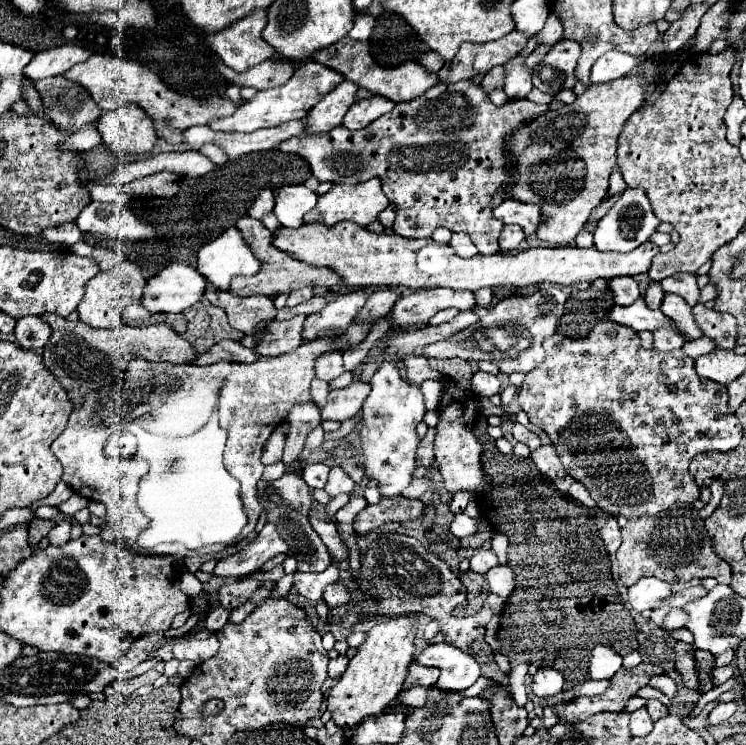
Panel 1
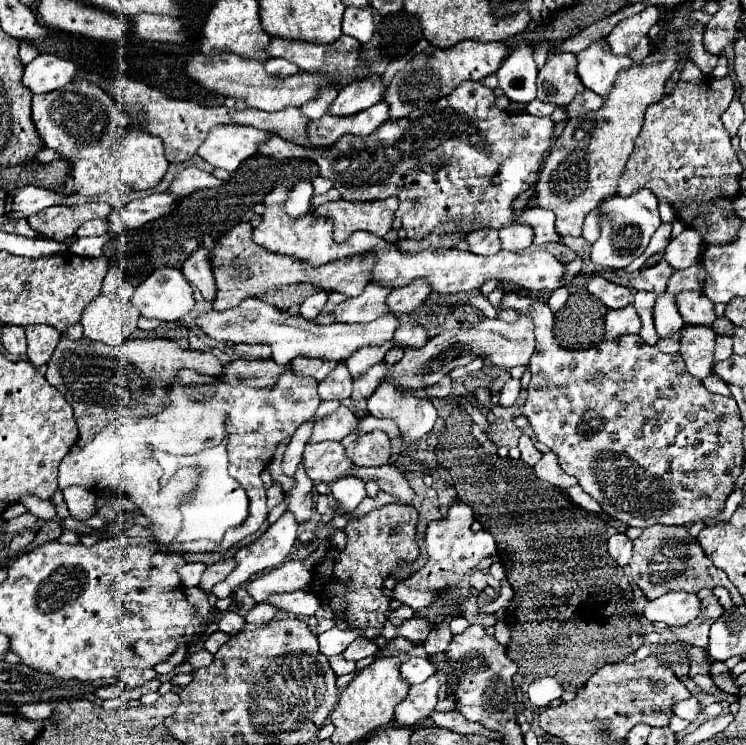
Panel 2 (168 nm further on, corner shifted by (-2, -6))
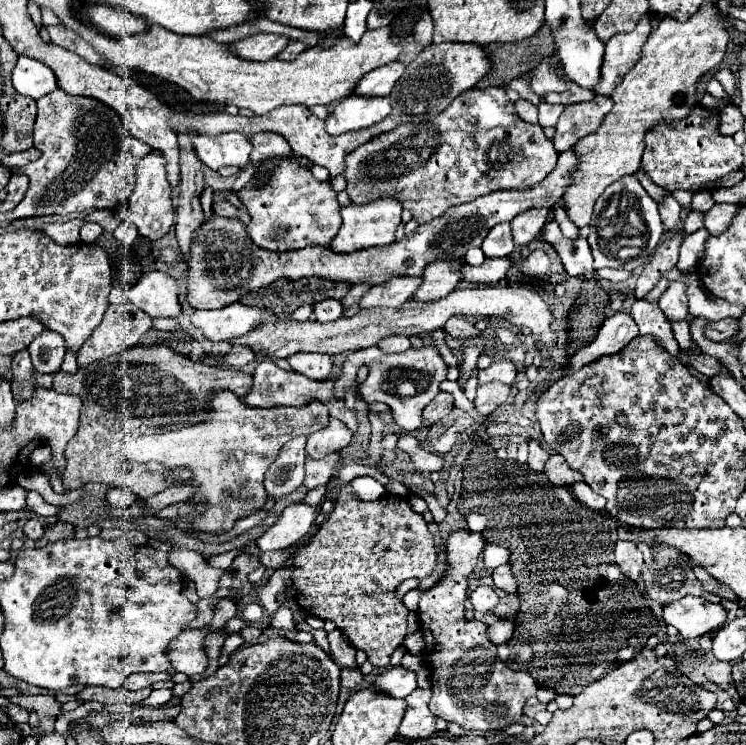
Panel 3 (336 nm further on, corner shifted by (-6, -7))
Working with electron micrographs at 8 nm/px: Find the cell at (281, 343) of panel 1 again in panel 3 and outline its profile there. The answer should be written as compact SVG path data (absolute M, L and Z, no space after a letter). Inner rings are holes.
M233 345L231 351L221 359L221 367L233 367L233 369L241 369L243 365L247 365L249 361L255 359L255 353L251 353L251 349L243 347L243 345Z

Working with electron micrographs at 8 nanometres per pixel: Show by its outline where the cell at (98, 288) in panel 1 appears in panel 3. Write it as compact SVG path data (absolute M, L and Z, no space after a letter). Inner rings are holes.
M125 301L121 305L109 305L103 315L103 321L95 327L91 337L79 349L79 367L135 347L141 335L149 329L151 317L137 309L133 303Z

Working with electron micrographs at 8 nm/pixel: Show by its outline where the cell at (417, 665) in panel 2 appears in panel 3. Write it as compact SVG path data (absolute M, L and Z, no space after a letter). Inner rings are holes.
M393 667L377 677L377 689L393 695L393 697L407 697L411 691L417 689L417 675L405 667Z

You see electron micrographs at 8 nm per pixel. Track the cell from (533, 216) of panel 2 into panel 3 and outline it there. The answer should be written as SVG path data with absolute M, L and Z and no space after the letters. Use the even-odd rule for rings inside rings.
M555 219L545 223L545 227L541 231L541 239L555 247L555 251L559 253L559 257L565 265L565 271L569 275L573 275L573 277L591 277L591 275L595 275L593 257L591 257L591 249L589 249L587 239L581 239L581 237L577 241L565 239L561 235L561 229L559 229Z

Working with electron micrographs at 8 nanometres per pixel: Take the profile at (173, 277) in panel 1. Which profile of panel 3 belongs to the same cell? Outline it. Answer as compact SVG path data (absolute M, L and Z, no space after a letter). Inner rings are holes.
M153 271L145 273L137 285L124 292L129 303L137 305L149 317L179 317L181 303L179 303L179 279L163 273Z

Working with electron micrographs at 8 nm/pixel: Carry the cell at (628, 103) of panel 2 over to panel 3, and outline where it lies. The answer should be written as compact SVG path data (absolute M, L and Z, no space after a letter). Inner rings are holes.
M703 7L703 11L697 11L685 23L665 17L659 27L651 31L639 61L613 91L615 105L611 113L605 115L601 127L595 133L581 137L581 141L577 141L573 147L579 163L573 173L573 185L569 185L565 191L563 209L579 229L589 225L597 197L609 185L627 175L633 175L639 169L641 153L645 149L643 135L653 125L657 125L657 121L685 117L697 103L697 79L723 59L727 43L729 33L715 7Z

